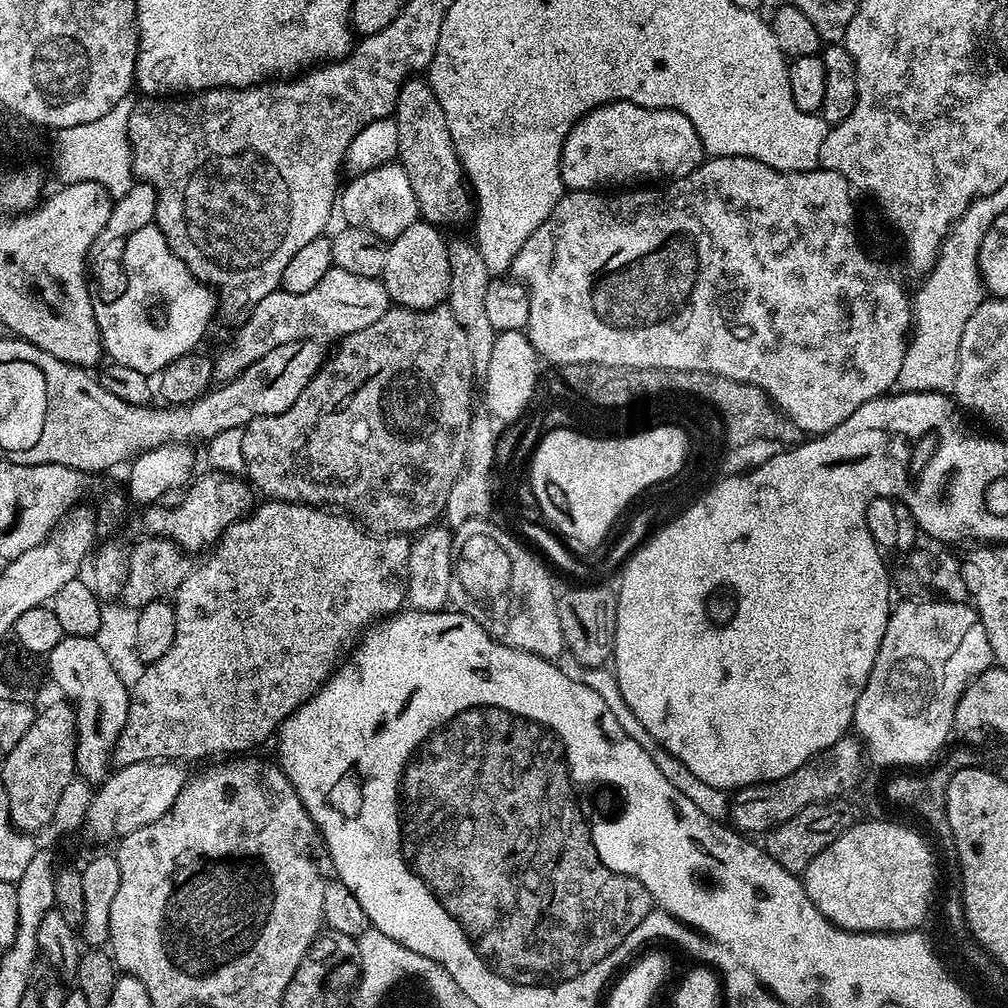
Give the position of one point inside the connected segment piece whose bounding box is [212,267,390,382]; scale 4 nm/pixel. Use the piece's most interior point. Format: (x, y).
(342, 303)

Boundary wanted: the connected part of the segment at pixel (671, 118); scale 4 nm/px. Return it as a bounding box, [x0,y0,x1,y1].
[560,100,706,190]

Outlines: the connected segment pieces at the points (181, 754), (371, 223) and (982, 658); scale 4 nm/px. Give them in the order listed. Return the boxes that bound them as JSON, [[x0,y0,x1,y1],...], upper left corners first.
[[111,499,410,765],[338,162,420,242],[852,599,993,768]]

